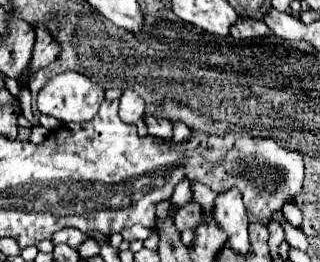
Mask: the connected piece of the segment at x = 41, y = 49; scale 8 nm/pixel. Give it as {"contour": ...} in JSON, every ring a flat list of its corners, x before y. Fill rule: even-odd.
{"contour":[[42,23,36,25,36,47,34,47,34,55,32,55,28,67,18,77,20,87,28,87,28,81,40,69,48,67,54,59,58,59,58,55,60,55,60,43,50,35,50,31]]}

